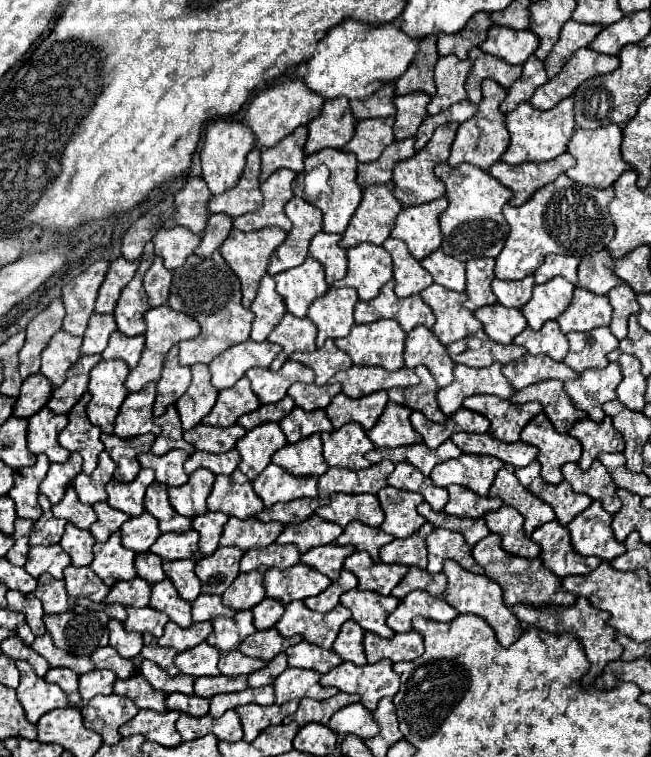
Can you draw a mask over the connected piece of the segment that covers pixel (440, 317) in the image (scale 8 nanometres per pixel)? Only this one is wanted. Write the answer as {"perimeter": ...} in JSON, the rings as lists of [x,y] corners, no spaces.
{"perimeter":[[[430,285],[420,293],[420,297],[432,307],[436,323],[432,327],[434,335],[442,345],[466,339],[482,329],[482,323],[464,307],[466,293],[454,293],[442,285]]]}

